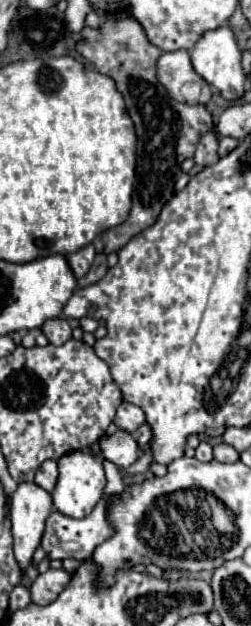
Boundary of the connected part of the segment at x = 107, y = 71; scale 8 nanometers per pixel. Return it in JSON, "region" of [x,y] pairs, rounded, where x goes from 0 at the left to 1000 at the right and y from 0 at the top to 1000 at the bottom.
{"region":[[[506,29],[410,35],[394,48],[331,45],[339,67],[307,70],[315,86],[355,96],[402,118],[458,128],[466,144],[490,150],[506,179],[546,211],[546,294],[530,304],[530,329],[490,361],[442,364],[402,374],[410,406],[482,399],[562,364],[610,361],[649,329],[697,313],[697,291],[721,281],[729,256],[769,252],[777,230],[809,211],[849,204],[841,182],[817,169],[761,169],[689,160],[641,131],[625,131],[625,96],[641,80],[586,67],[570,45]]]}

